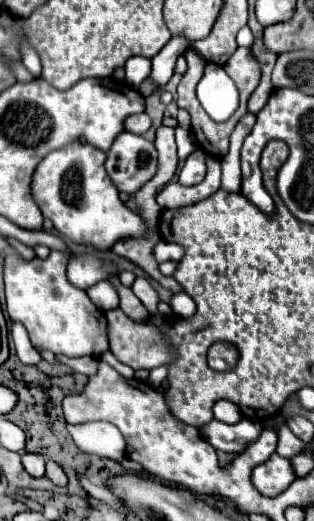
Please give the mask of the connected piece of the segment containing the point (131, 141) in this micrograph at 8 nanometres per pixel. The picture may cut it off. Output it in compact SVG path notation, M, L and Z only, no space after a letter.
M122 131L106 153L106 173L118 191L132 195L138 187L142 187L142 183L154 177L158 167L156 157L154 143L142 135Z

